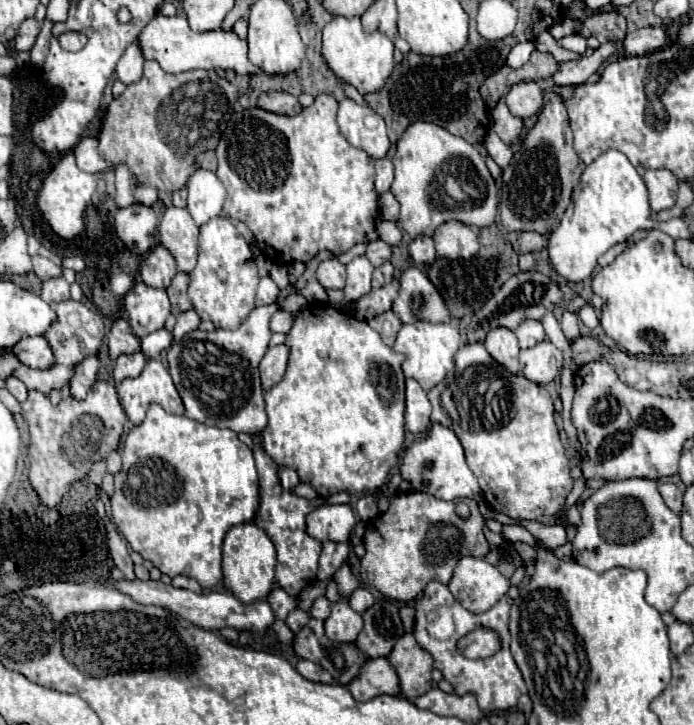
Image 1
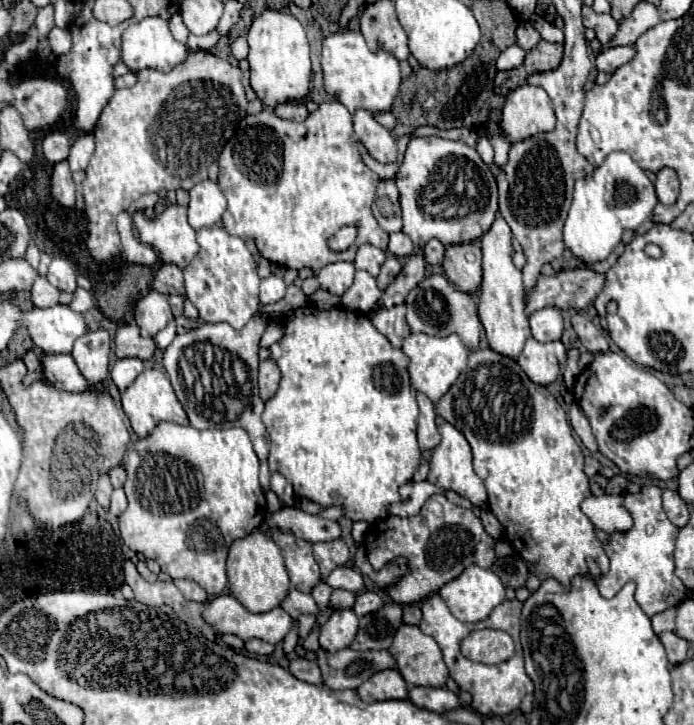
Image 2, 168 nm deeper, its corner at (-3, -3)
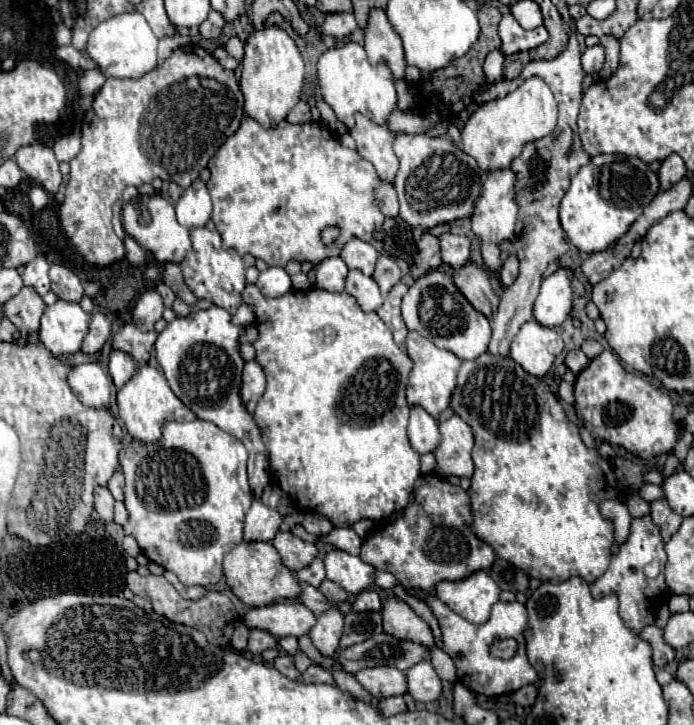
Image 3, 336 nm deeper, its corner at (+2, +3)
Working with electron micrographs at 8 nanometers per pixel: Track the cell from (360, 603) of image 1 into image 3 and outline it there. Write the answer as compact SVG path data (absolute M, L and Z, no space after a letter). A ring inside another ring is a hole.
M368 589L368 591L362 591L360 595L356 595L356 601L354 601L352 609L354 611L380 611L382 603L380 603L378 593Z

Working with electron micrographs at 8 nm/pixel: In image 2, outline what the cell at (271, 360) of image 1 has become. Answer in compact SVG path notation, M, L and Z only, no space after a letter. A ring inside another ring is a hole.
M265 359L259 363L259 389L261 389L261 399L267 401L269 397L275 395L281 383L281 371L277 369L277 363L271 359Z

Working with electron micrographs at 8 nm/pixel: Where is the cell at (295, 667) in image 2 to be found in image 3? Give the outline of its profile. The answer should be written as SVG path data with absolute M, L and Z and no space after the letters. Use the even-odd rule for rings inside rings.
M280 653L280 655L274 659L274 667L276 667L284 677L288 677L288 679L298 679L298 677L300 677L300 673L294 669L292 657L286 655L286 653Z

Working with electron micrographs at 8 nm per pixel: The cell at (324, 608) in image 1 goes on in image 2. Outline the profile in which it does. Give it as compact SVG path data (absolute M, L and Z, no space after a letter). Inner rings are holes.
M319 583L313 591L311 591L311 595L313 595L313 599L315 599L315 603L319 605L319 609L325 609L327 605L329 605L329 597L331 597L331 587L327 585L327 583Z

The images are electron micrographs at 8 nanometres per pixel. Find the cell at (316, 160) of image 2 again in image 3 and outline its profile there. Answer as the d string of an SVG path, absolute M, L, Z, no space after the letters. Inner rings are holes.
M244 117L238 131L226 139L208 163L210 181L208 191L212 197L212 221L220 231L222 243L228 249L236 249L240 255L254 255L268 265L284 267L288 261L320 263L328 257L336 257L342 245L350 239L370 241L372 231L382 227L384 215L374 201L380 177L370 161L362 159L354 149L346 149L334 139L320 123L292 125L280 121L276 127L264 129L258 121ZM326 227L338 227L338 237L332 245L322 243L322 231Z

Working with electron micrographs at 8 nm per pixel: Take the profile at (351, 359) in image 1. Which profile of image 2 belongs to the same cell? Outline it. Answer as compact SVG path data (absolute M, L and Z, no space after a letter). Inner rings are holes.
M307 305L301 307L297 311L293 311L291 315L287 315L283 319L283 339L279 339L275 345L271 345L271 359L279 365L281 369L281 385L277 389L277 393L265 403L265 411L263 411L263 423L267 427L269 439L271 439L271 447L269 447L269 467L271 471L279 471L281 475L285 475L297 497L307 497L319 505L331 507L331 505L343 505L347 507L347 517L351 517L353 521L377 521L387 517L387 505L401 501L399 495L399 487L407 481L411 481L413 473L419 467L419 445L417 445L417 437L415 437L415 427L417 427L417 403L415 403L415 395L411 393L411 385L409 385L409 359L405 357L405 353L401 349L393 349L389 345L389 341L371 325L367 315L361 313L353 313L345 307L331 307L331 309L317 309L315 305Z

